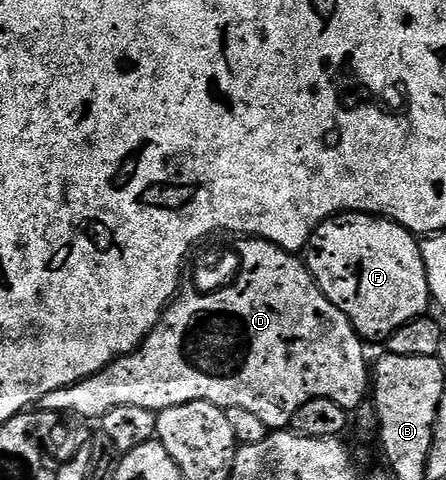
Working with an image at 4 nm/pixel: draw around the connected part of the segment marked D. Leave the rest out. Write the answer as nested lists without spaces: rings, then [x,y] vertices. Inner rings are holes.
[[[253,238],[249,244],[244,244],[244,276],[240,276],[240,284],[236,284],[236,288],[220,288],[215,291],[209,296],[203,296],[200,292],[181,291],[176,299],[165,308],[164,316],[135,352],[128,356],[119,356],[118,359],[112,361],[110,366],[106,366],[98,374],[94,374],[82,382],[46,394],[46,398],[40,400],[39,407],[46,412],[61,414],[69,412],[72,416],[85,416],[88,420],[100,422],[103,421],[106,414],[110,414],[110,410],[114,410],[118,406],[142,406],[146,410],[159,414],[167,408],[182,406],[190,402],[210,402],[225,410],[230,408],[251,410],[256,417],[262,418],[262,422],[266,422],[268,429],[284,430],[291,425],[294,414],[298,414],[298,410],[314,398],[333,400],[338,402],[338,406],[355,410],[363,402],[364,395],[367,392],[369,395],[370,360],[368,364],[367,358],[364,357],[365,341],[353,328],[352,323],[346,318],[346,314],[342,314],[342,310],[338,310],[338,306],[334,306],[326,298],[326,294],[322,294],[322,290],[316,284],[316,279],[308,273],[307,263],[299,255],[283,252],[269,240]]]

